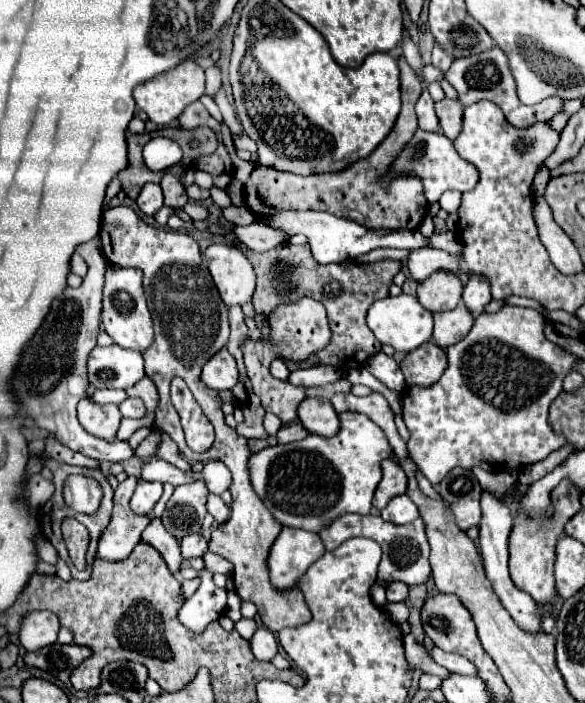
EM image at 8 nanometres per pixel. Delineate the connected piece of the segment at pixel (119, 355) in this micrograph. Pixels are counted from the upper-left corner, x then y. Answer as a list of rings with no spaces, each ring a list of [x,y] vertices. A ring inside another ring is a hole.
[[[112,344],[108,348],[96,346],[88,356],[88,380],[94,388],[122,388],[122,390],[126,390],[126,388],[134,386],[144,376],[146,376],[144,360],[142,360],[142,354],[136,350],[124,350],[116,344]]]

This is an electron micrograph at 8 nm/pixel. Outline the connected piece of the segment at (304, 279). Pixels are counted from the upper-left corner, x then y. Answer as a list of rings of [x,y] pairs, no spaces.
[[[238,242],[238,248],[246,254],[250,264],[254,266],[254,272],[258,278],[256,292],[252,296],[256,312],[262,312],[268,316],[276,304],[290,302],[290,300],[296,300],[302,296],[320,300],[328,310],[328,320],[330,320],[330,330],[332,330],[330,344],[324,350],[312,354],[304,362],[288,360],[286,366],[290,370],[310,368],[316,364],[330,364],[342,372],[348,372],[352,368],[364,366],[364,362],[372,354],[382,350],[382,344],[376,342],[376,336],[364,324],[364,314],[368,312],[368,306],[372,306],[372,302],[388,296],[392,278],[400,272],[400,262],[394,262],[394,260],[382,260],[382,262],[374,262],[374,264],[340,262],[340,264],[322,266],[312,258],[308,246],[294,246],[290,242],[278,244],[276,248],[264,252],[264,254],[250,252],[242,242]]]

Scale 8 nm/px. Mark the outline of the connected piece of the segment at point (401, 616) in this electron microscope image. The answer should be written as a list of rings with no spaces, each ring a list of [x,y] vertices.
[[[404,602],[388,603],[384,610],[388,610],[390,620],[394,620],[395,623],[403,623],[408,620],[409,609]]]

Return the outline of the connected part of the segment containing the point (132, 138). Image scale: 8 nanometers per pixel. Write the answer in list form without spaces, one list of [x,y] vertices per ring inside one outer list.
[[[130,134],[126,138],[128,142],[128,168],[118,174],[122,182],[122,190],[126,192],[128,198],[136,200],[136,194],[142,190],[146,182],[158,182],[160,172],[152,172],[146,168],[142,160],[142,148],[150,140],[150,134]]]

